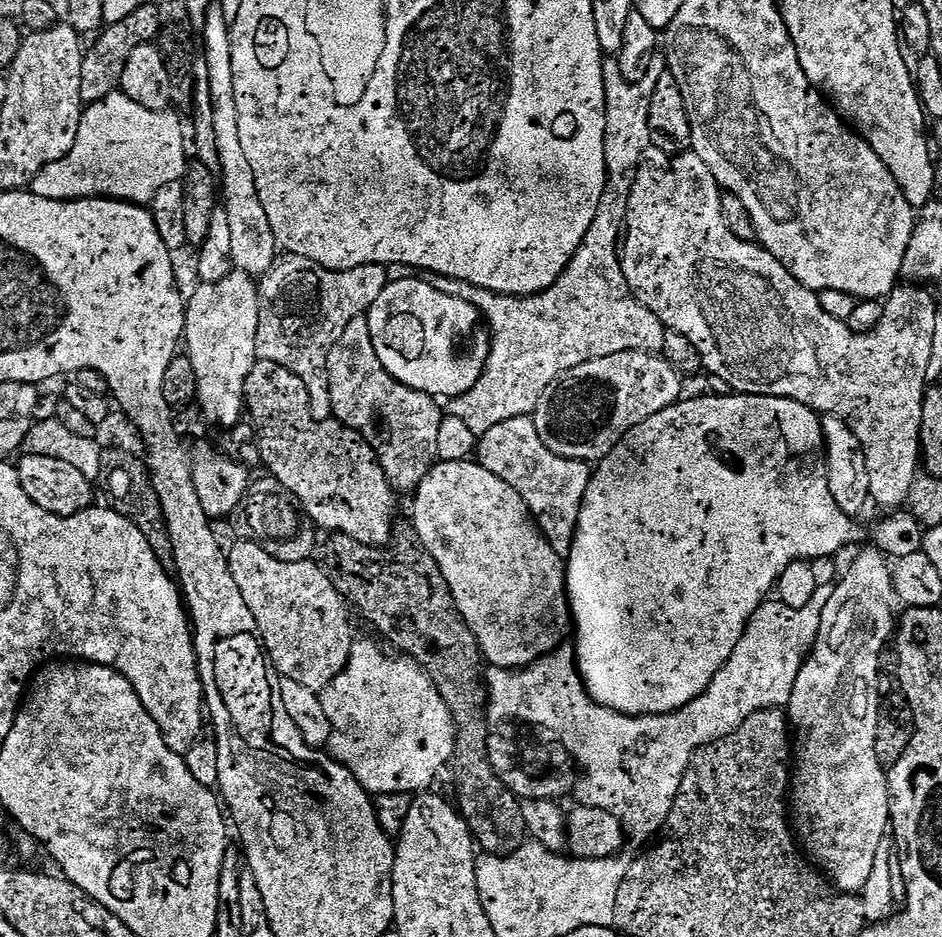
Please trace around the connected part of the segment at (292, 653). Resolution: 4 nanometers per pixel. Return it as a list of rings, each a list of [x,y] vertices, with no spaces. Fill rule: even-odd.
[[[236,542],[232,549],[227,549],[228,569],[234,578],[234,582],[238,586],[238,590],[242,594],[242,598],[246,598],[246,606],[250,610],[250,614],[254,614],[254,622],[256,623],[256,631],[260,637],[260,643],[264,645],[265,653],[272,665],[281,676],[290,678],[294,682],[298,682],[298,686],[306,686],[311,692],[320,694],[328,687],[334,677],[348,664],[348,655],[352,652],[354,643],[354,635],[352,636],[352,624],[348,621],[349,605],[343,596],[330,582],[327,572],[319,563],[312,560],[303,560],[302,562],[282,562],[278,558],[266,554],[266,550],[262,550],[262,546],[250,544],[247,542]]]

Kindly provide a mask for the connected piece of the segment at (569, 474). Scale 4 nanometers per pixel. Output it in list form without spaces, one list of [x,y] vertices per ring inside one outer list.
[[[531,415],[515,416],[490,426],[479,437],[475,459],[490,474],[502,478],[522,498],[524,507],[534,517],[538,531],[547,547],[566,558],[572,552],[580,511],[588,483],[592,481],[593,469],[582,460],[567,460],[542,442],[539,423]]]

